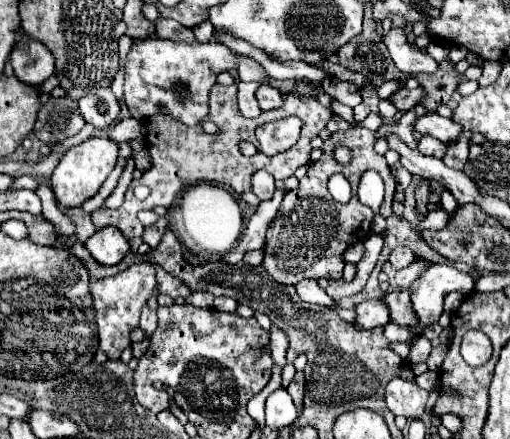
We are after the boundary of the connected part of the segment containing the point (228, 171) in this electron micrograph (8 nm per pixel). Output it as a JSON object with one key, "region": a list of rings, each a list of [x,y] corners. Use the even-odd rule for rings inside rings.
{"region":[[[214,85],[210,91],[210,111],[206,115],[208,121],[214,121],[216,125],[220,125],[220,133],[216,135],[208,135],[202,131],[202,123],[196,127],[188,127],[178,123],[174,117],[170,115],[154,115],[150,119],[146,119],[146,147],[150,151],[152,157],[152,167],[148,171],[142,173],[140,179],[132,179],[130,189],[126,191],[126,199],[122,203],[120,209],[98,209],[96,213],[92,213],[92,223],[96,229],[114,225],[118,227],[128,239],[132,237],[140,237],[144,231],[144,225],[140,225],[138,221],[138,211],[142,209],[154,209],[154,207],[170,207],[174,197],[178,195],[178,191],[182,191],[184,187],[196,185],[200,181],[208,181],[208,183],[218,183],[218,185],[230,185],[236,193],[246,193],[250,191],[250,179],[256,171],[264,169],[268,171],[274,179],[286,179],[290,175],[296,173],[298,167],[310,163],[310,139],[316,137],[324,127],[326,121],[332,117],[332,111],[324,105],[320,105],[314,99],[298,99],[294,95],[288,95],[284,105],[280,109],[274,111],[264,111],[258,119],[246,119],[236,103],[236,85],[224,87],[224,85]],[[290,115],[296,115],[302,121],[302,135],[298,139],[298,143],[294,147],[290,147],[284,153],[278,155],[264,155],[260,151],[258,139],[254,135],[256,127],[262,123],[270,123],[270,121],[278,121],[278,119],[286,119]],[[240,141],[250,141],[258,147],[258,153],[252,157],[244,157],[236,147]],[[134,185],[148,185],[150,187],[150,195],[140,201],[134,197],[132,189]]]}

